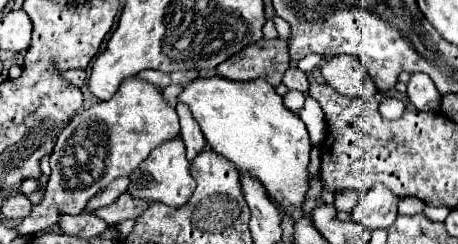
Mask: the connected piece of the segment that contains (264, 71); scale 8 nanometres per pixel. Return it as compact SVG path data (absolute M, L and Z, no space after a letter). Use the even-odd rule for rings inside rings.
M280 38L276 40L260 40L260 44L252 44L244 48L244 52L238 52L232 56L232 60L226 60L224 64L216 66L216 74L234 82L250 82L256 78L264 78L268 84L278 86L282 82L282 76L288 68L288 44Z

